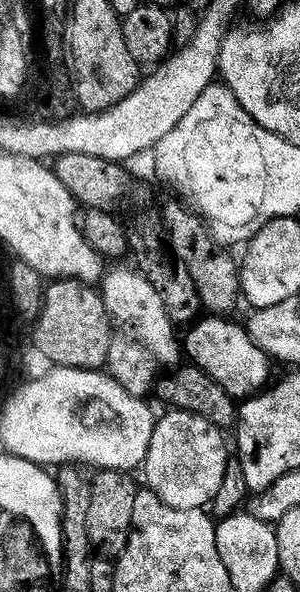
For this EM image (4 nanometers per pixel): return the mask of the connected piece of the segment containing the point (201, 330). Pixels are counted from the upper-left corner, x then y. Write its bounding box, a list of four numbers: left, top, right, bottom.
[183,316,269,400]

